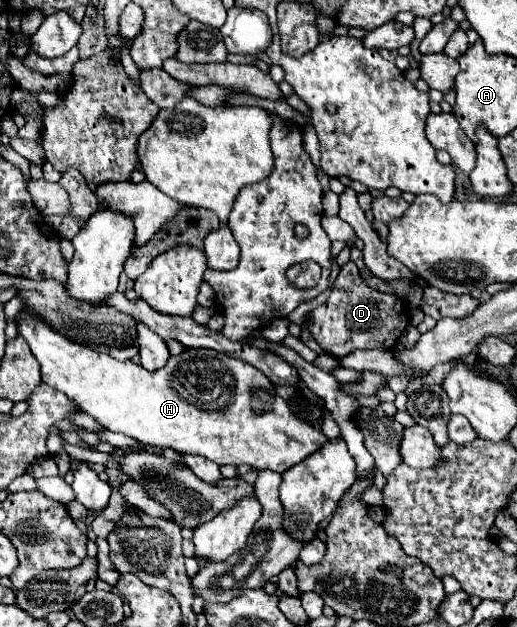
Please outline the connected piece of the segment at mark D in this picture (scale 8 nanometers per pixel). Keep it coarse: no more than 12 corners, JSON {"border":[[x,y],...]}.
{"border":[[343,266],[311,334],[331,356],[393,350],[409,312]]}

